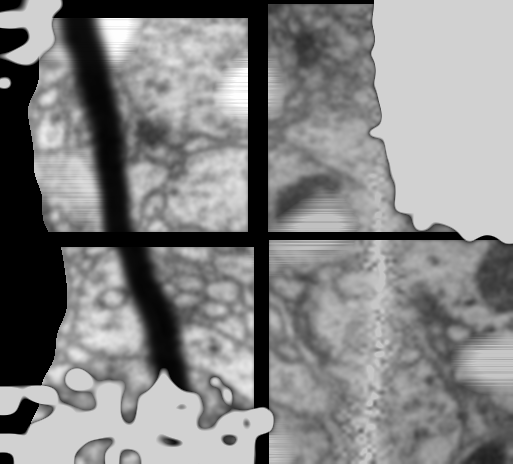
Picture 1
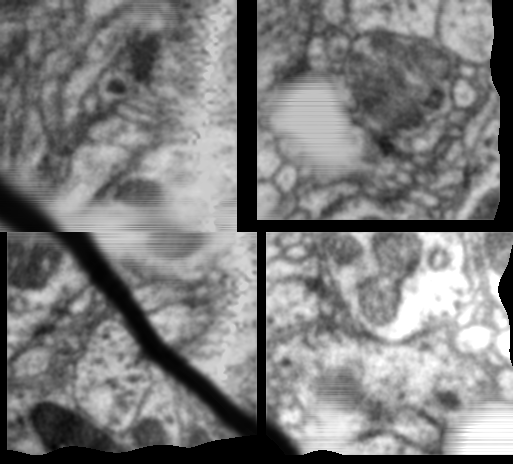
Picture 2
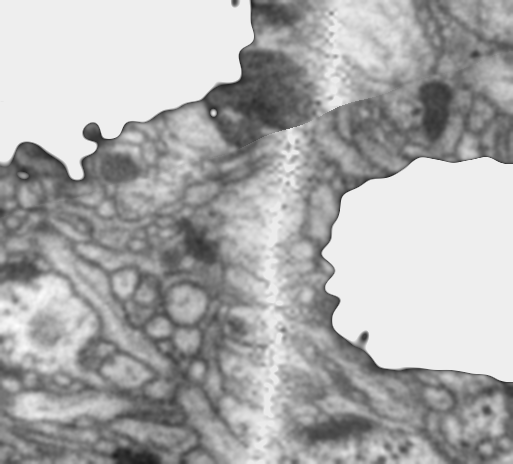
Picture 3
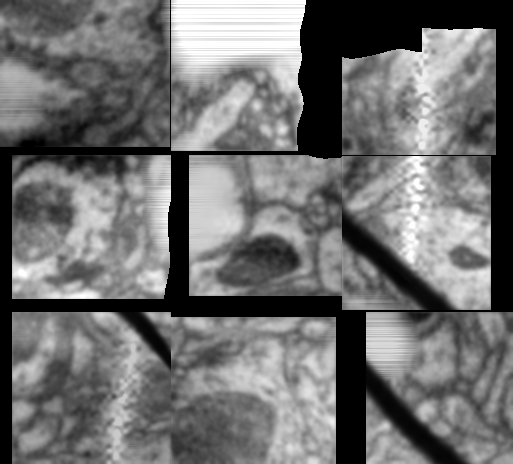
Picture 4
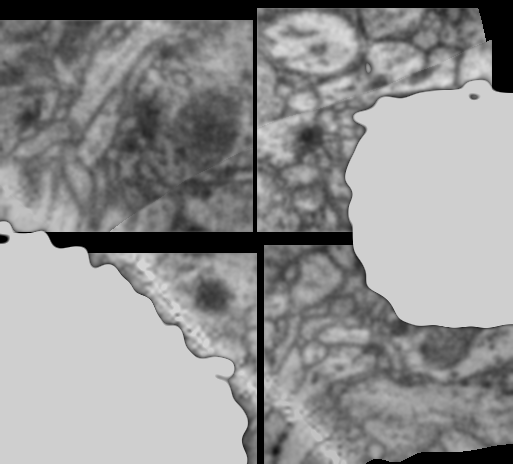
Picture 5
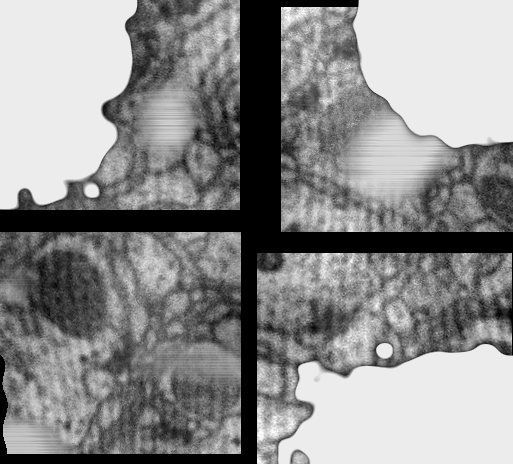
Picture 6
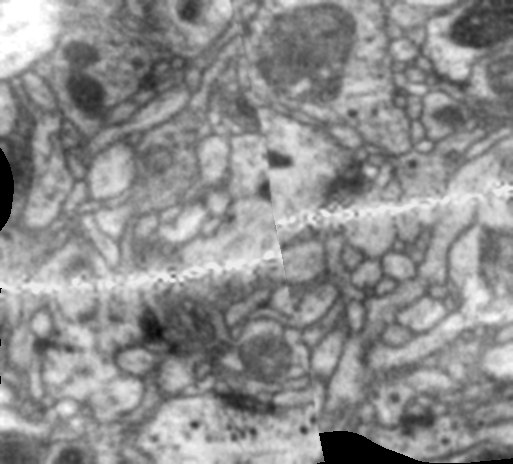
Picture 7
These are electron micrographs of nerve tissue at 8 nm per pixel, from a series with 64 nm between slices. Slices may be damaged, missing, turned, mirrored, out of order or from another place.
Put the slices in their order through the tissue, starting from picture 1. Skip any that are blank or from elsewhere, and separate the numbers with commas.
1, 2, 5, 6, 4, 7, 3

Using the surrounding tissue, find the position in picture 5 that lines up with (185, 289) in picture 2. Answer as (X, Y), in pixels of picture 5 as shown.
(237, 346)

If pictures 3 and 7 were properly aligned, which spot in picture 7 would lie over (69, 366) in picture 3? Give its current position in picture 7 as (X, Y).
(478, 312)

